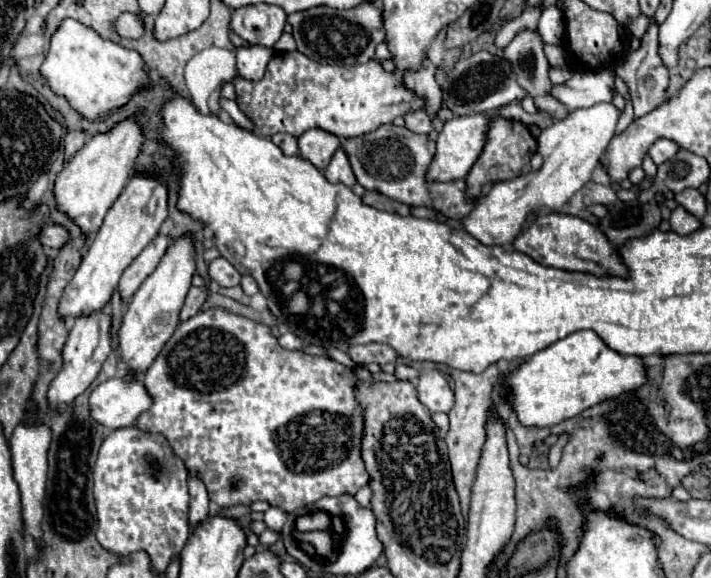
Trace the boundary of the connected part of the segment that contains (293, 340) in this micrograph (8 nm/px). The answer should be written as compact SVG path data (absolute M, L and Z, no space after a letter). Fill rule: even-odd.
M287 331L278 338L279 345L288 350L301 350L304 346L304 341L294 332Z

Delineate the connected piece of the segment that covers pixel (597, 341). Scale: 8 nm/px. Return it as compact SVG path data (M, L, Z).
M579 330L553 342L539 354L521 362L503 384L511 392L511 406L523 426L553 426L565 418L607 400L639 390L647 382L647 366L639 356L623 356L611 350L593 330Z

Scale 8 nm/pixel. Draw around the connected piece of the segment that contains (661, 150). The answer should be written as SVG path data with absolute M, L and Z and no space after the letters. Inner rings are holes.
M661 138L661 140L657 140L657 142L649 148L649 156L651 156L653 162L659 166L659 164L667 162L669 158L673 158L673 156L677 154L677 150L679 150L679 146L677 146L673 140Z

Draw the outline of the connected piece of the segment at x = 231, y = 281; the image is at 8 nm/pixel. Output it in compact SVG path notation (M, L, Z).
M215 258L209 262L209 278L219 286L237 286L241 282L241 274L225 258Z

